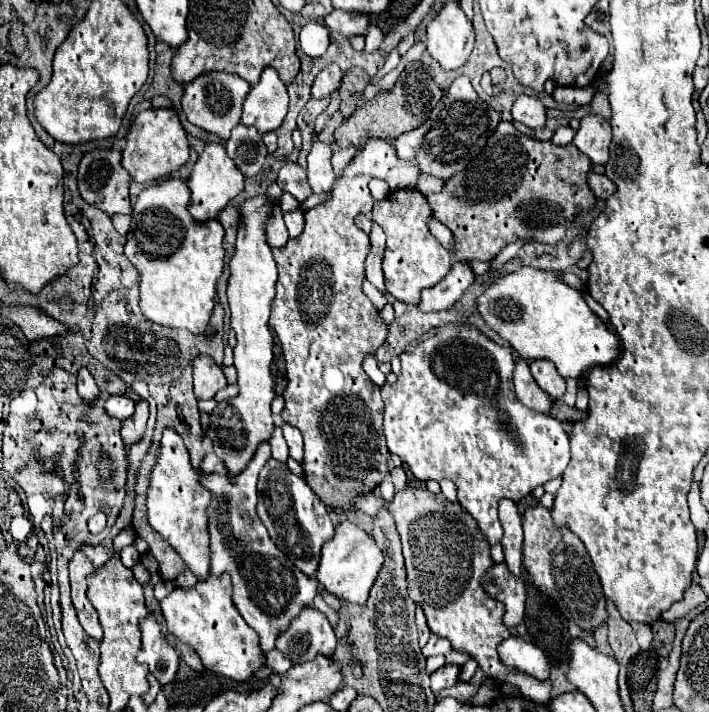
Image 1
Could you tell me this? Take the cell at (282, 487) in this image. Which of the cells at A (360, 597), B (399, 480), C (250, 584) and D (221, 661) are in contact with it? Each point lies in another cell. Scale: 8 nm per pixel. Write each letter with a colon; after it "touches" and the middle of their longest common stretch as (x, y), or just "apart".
A: touches (321, 550)
B: apart
C: touches (268, 531)
D: apart

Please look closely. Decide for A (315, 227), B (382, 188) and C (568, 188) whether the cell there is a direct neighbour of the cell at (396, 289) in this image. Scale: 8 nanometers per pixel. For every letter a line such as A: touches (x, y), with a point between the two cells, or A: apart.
A: touches (402, 188)
B: touches (384, 199)
C: touches (429, 205)

